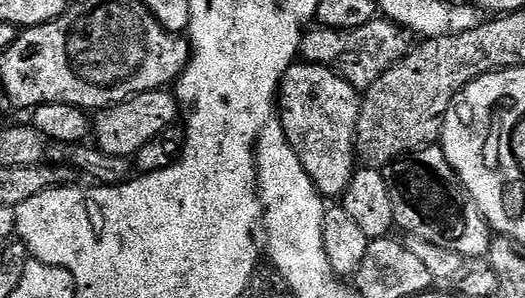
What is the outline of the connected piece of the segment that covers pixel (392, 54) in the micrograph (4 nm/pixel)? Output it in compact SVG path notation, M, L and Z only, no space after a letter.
M376 17L356 29L344 29L343 31L314 25L303 34L300 55L307 63L315 63L326 67L329 71L335 71L337 75L344 77L344 81L348 81L348 85L352 85L355 91L365 93L369 87L376 85L376 81L380 81L380 77L384 77L384 73L388 73L388 69L392 69L392 65L396 65L405 57L408 50L406 38L408 38L407 32L385 17Z

